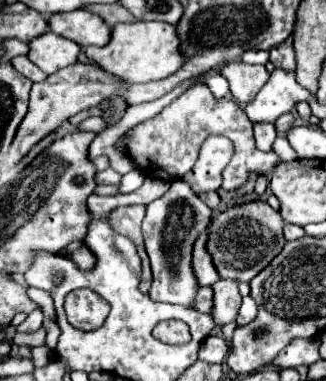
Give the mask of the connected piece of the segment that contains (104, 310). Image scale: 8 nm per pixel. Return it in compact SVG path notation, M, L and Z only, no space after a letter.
M78 288L66 296L64 310L72 326L90 331L102 326L110 314L110 304L106 304L106 300L102 300L102 296L98 296L94 290Z

